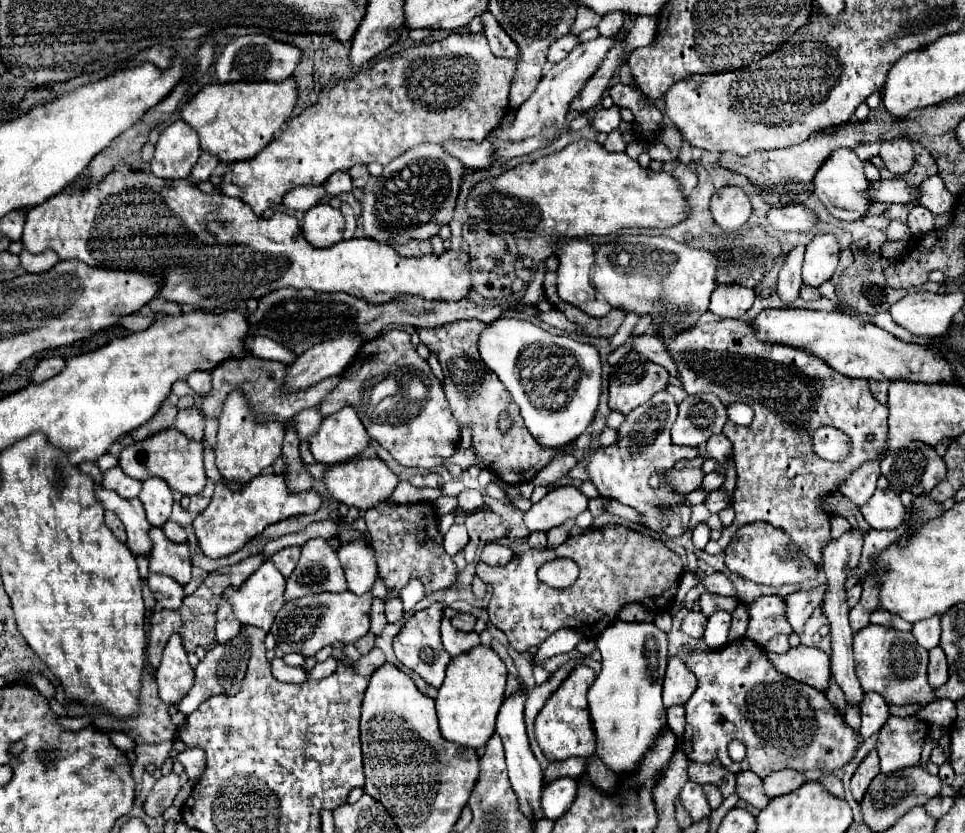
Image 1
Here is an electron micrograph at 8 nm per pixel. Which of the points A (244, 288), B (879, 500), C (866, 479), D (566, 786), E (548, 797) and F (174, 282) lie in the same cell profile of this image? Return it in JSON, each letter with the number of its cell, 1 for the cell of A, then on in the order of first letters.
{"A":1,"B":2,"C":3,"D":4,"E":4,"F":1}

